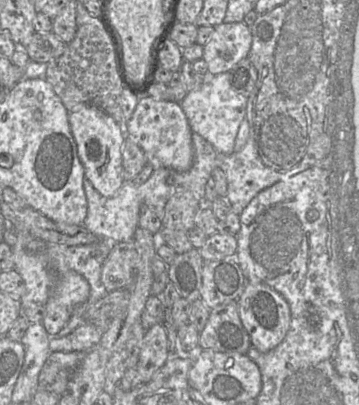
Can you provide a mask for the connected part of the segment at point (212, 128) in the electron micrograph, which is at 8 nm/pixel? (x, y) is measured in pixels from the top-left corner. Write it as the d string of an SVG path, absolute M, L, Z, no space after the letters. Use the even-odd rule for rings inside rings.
M228 72L214 75L213 79L191 90L180 102L192 133L209 142L218 152L232 154L240 124L246 117L248 97L238 94L231 86Z

